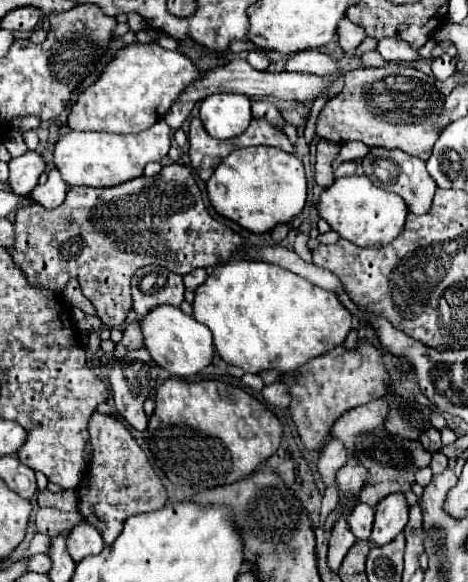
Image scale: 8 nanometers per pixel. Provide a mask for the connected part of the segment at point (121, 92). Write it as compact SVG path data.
M129 44L121 48L105 66L101 76L79 94L69 112L67 126L71 130L99 130L99 132L143 132L165 116L177 96L201 72L179 50L163 50L153 44Z

